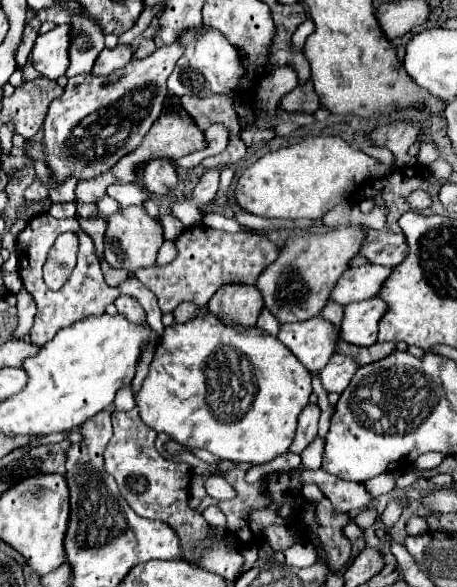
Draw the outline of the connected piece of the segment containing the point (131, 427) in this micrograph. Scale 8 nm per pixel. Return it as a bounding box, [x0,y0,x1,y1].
[104,409,208,561]

